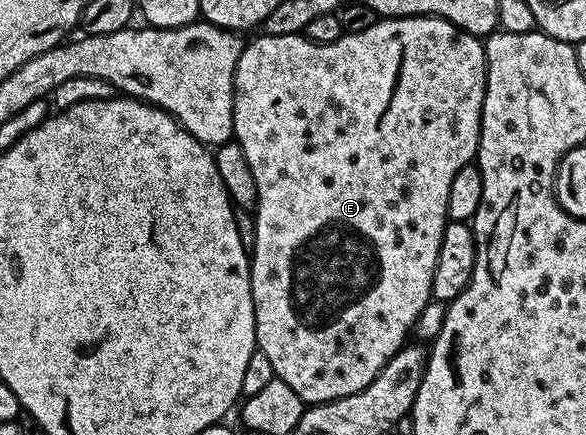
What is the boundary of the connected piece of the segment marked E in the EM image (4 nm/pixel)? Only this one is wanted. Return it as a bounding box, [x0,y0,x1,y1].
[233,17,487,405]

